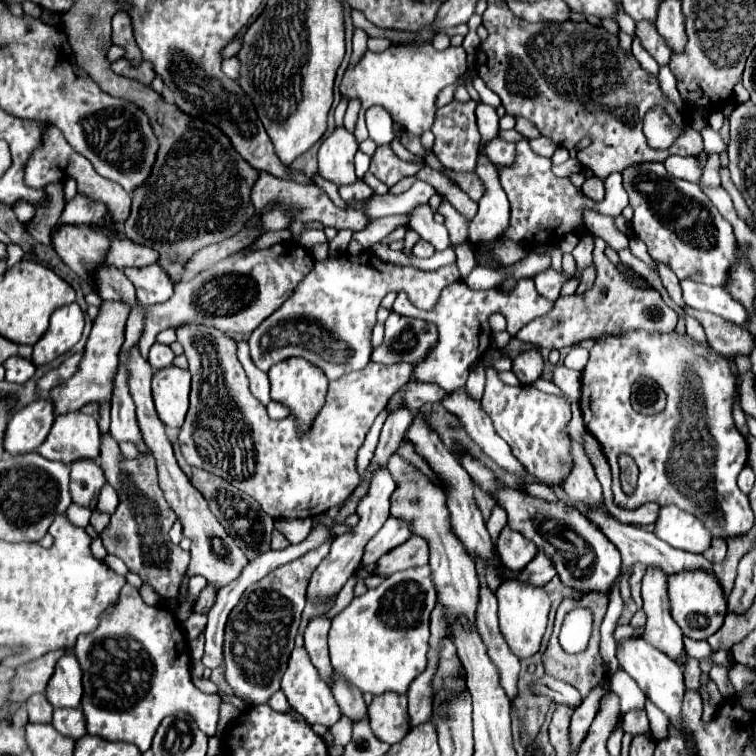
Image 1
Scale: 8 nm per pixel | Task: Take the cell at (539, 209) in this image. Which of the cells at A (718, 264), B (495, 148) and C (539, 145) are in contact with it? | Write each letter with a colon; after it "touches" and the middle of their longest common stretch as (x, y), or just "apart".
A: touches (624, 189)
B: touches (513, 160)
C: touches (536, 152)

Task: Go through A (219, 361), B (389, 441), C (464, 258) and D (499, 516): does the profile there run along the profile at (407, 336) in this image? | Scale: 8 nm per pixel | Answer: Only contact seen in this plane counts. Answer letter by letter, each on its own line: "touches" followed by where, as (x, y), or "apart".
A: touches (393, 362)
B: apart
C: apart
D: apart

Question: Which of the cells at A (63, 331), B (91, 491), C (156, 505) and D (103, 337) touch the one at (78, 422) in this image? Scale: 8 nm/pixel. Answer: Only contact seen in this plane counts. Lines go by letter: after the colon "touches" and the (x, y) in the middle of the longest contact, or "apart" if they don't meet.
A: apart
B: touches (83, 458)
C: touches (99, 447)
D: touches (67, 412)

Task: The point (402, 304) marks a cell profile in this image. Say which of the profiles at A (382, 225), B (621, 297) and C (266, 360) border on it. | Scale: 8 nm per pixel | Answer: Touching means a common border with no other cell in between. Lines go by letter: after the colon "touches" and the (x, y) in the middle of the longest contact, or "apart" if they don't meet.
A: apart
B: touches (536, 317)
C: touches (436, 301)

